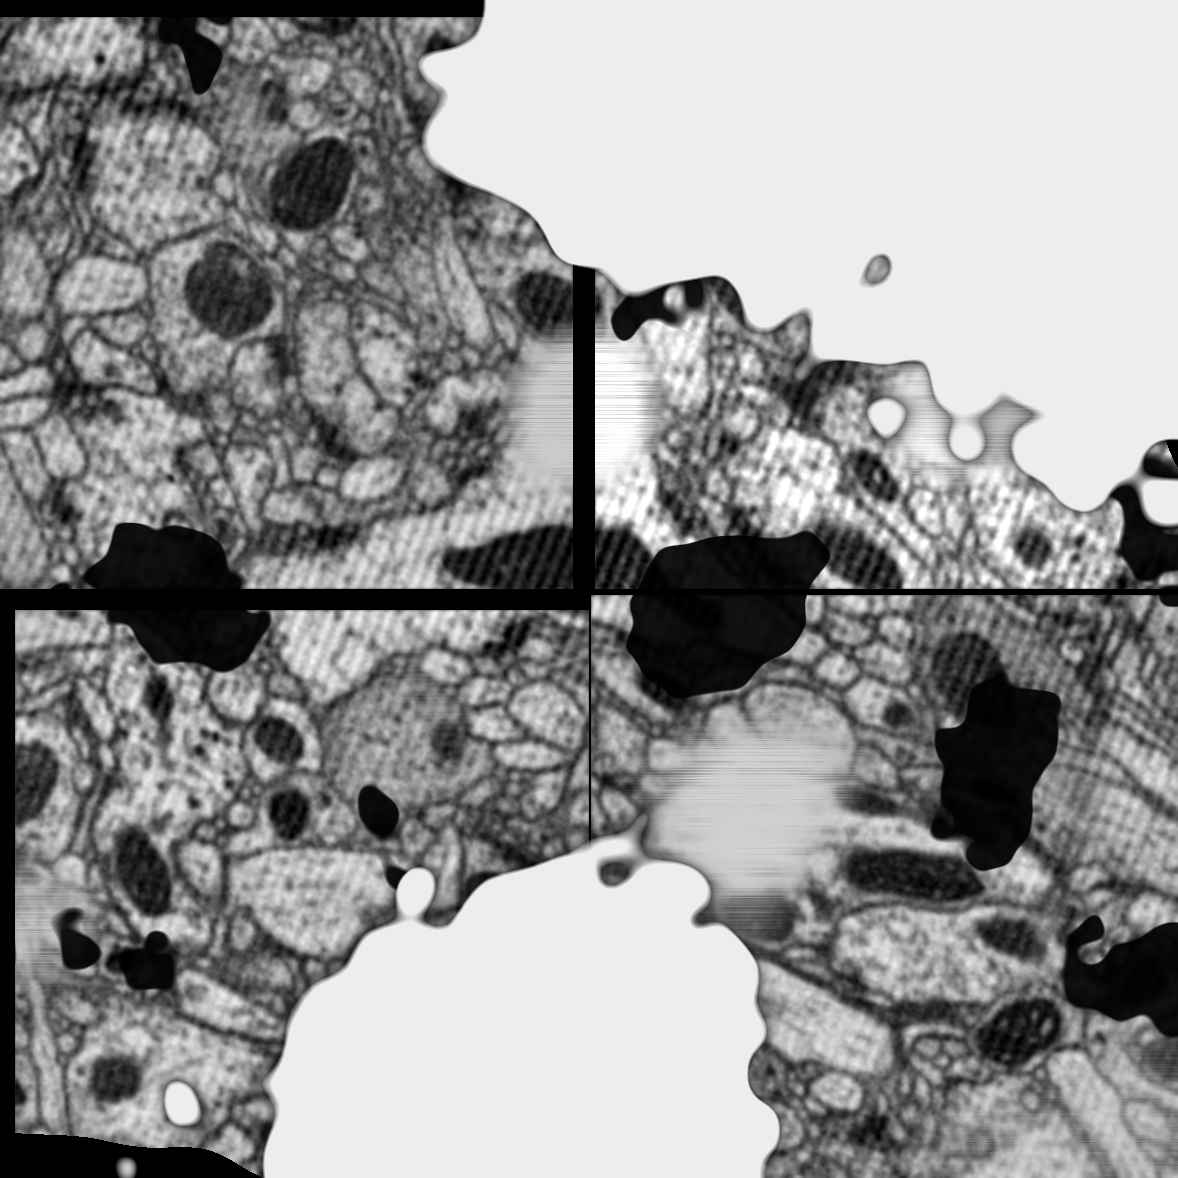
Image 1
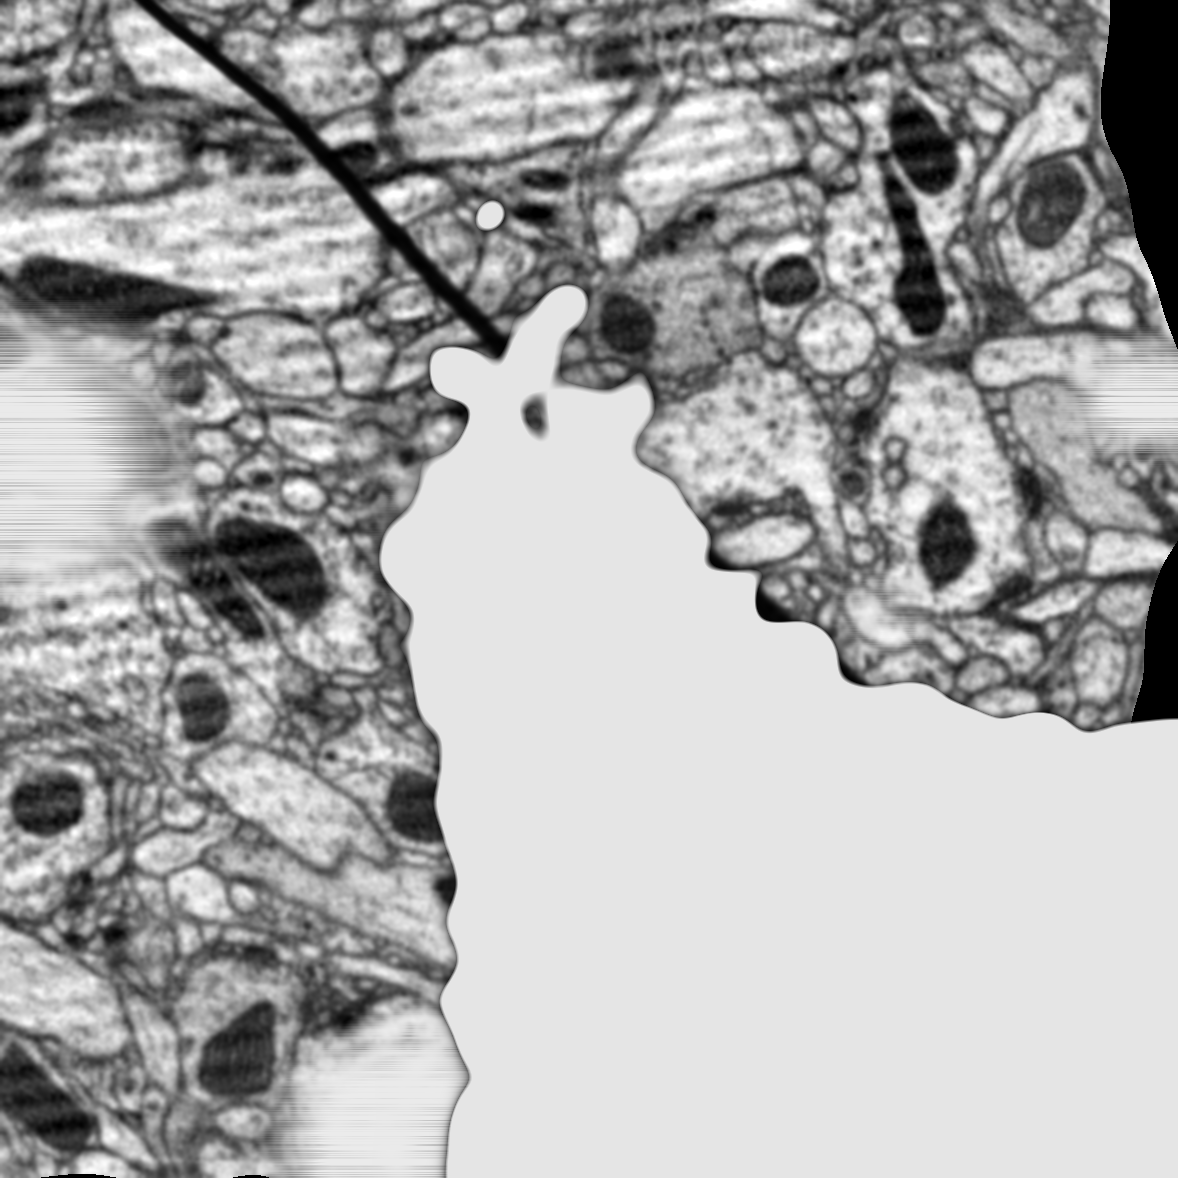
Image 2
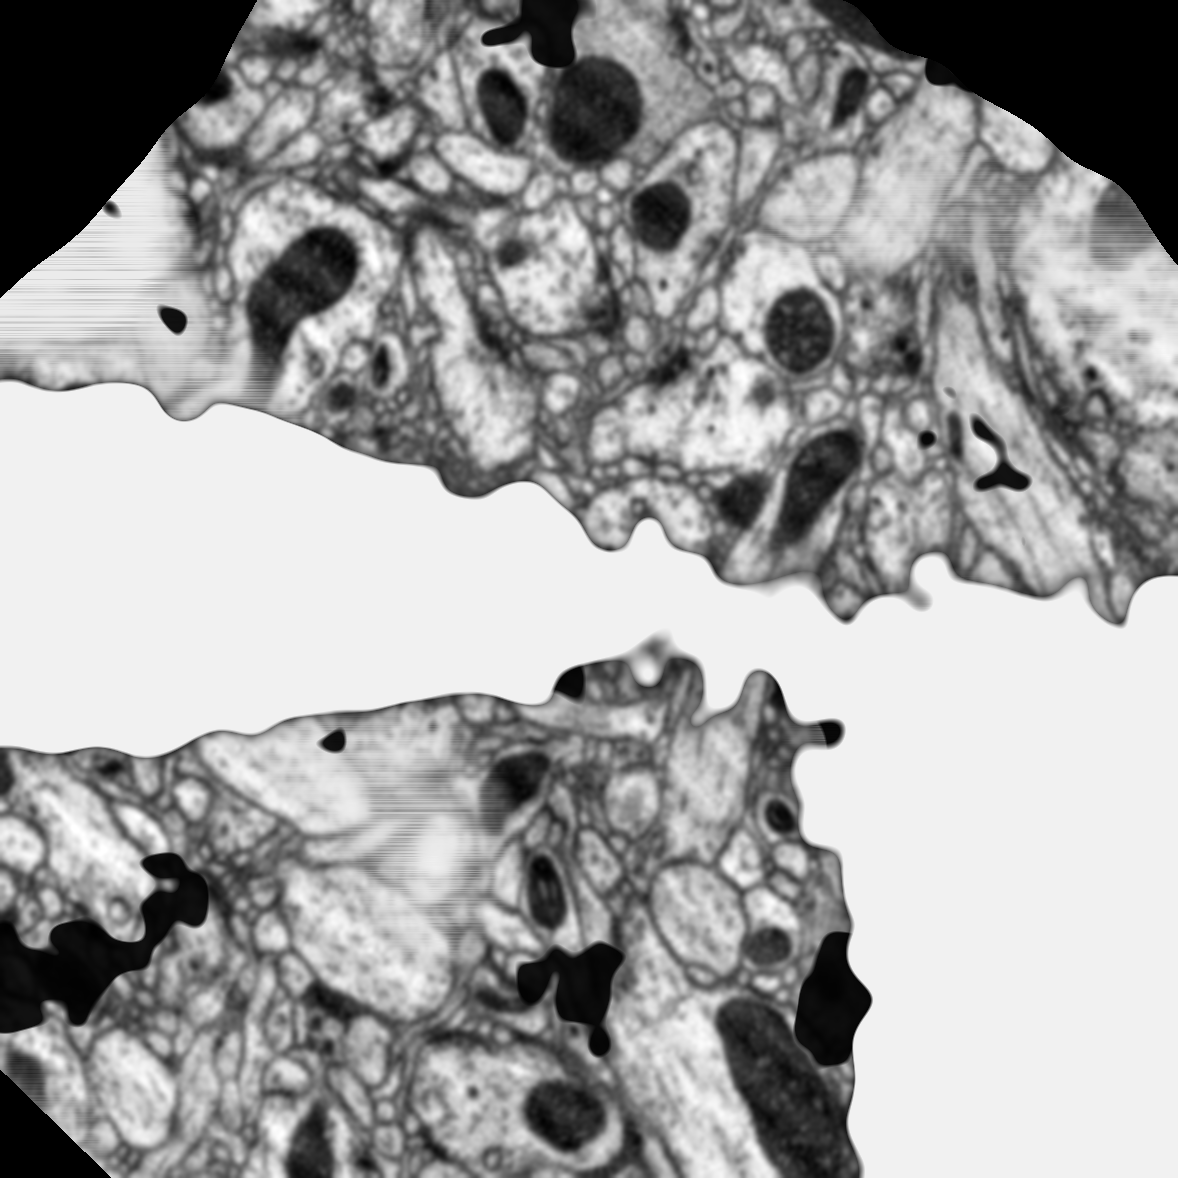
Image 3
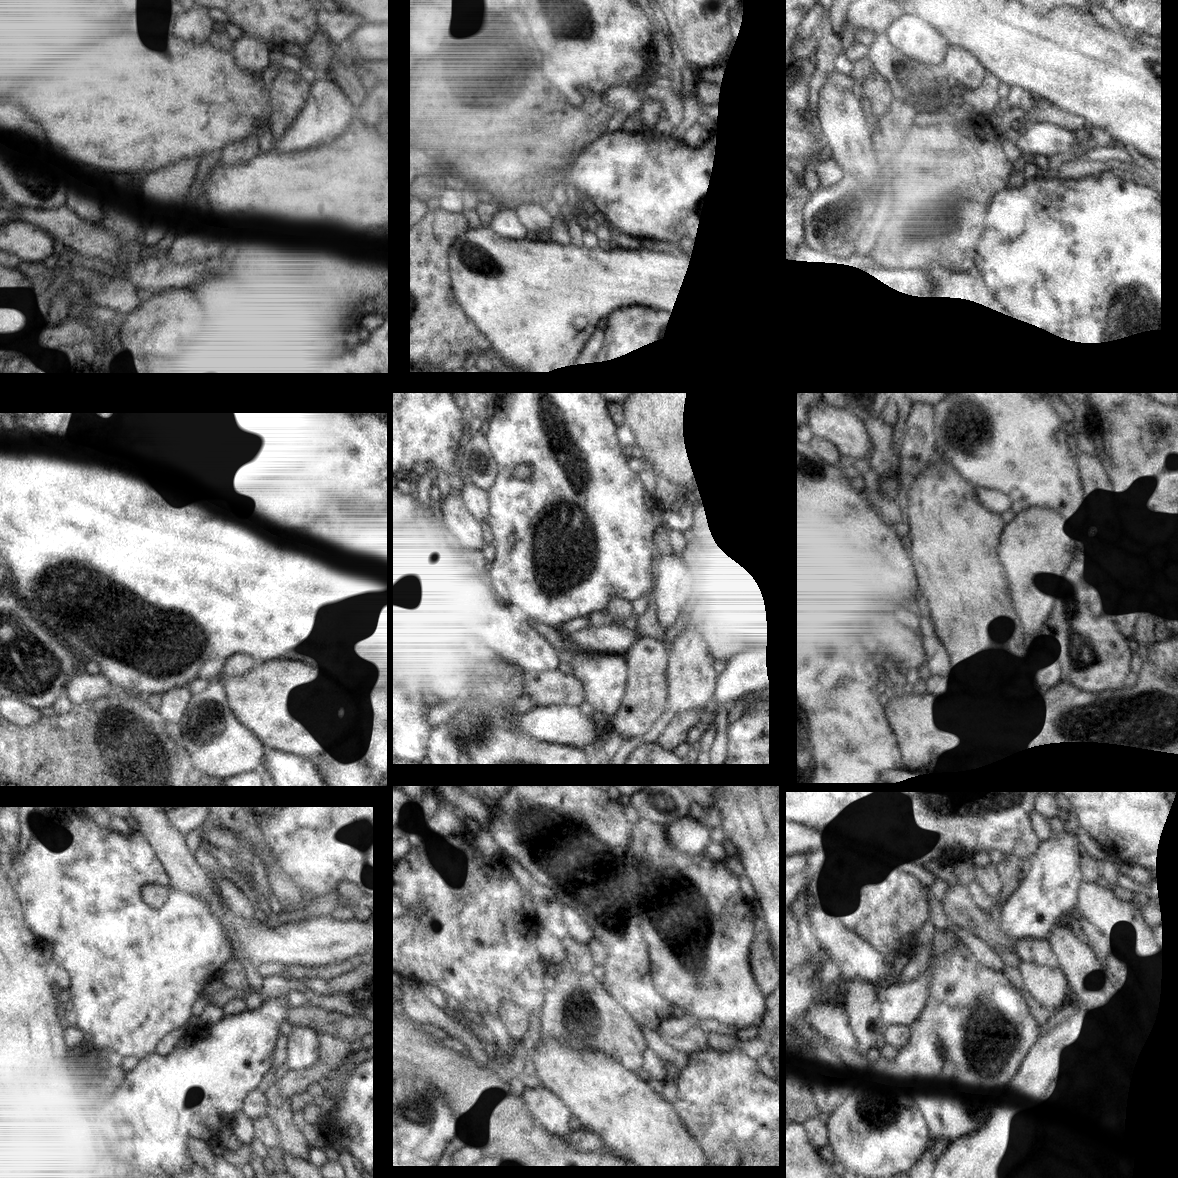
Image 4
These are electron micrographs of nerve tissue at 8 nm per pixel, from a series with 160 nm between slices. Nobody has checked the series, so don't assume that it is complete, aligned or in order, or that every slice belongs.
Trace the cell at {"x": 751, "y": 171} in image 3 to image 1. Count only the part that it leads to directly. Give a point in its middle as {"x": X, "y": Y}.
{"x": 468, "y": 313}

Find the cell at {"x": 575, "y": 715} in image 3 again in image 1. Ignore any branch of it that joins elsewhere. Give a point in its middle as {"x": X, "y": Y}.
{"x": 544, "y": 707}

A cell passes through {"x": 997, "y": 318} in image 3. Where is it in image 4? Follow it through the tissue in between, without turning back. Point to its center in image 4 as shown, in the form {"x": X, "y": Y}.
{"x": 902, "y": 644}

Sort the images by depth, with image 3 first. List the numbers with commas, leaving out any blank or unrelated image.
3, 4, 2, 1

